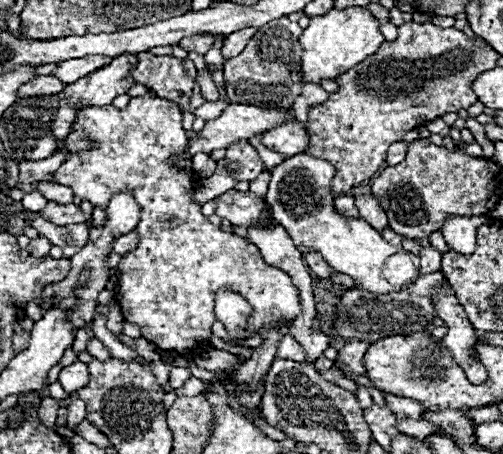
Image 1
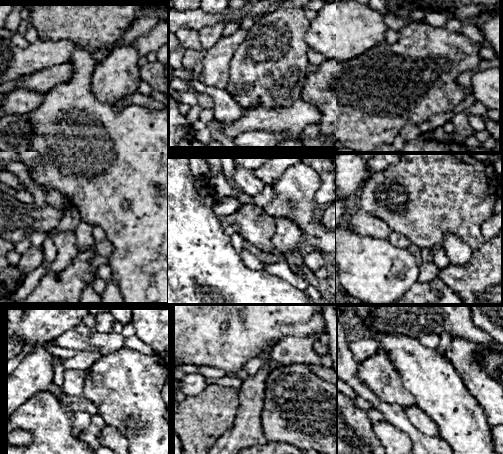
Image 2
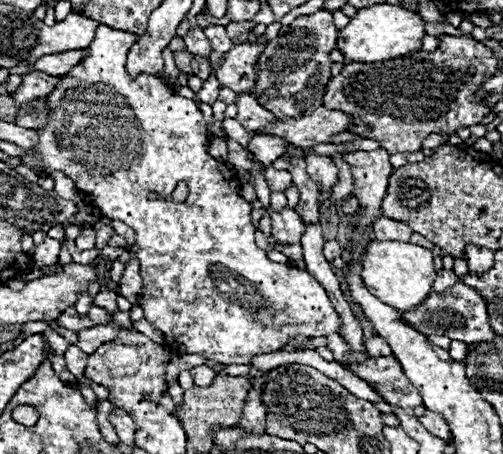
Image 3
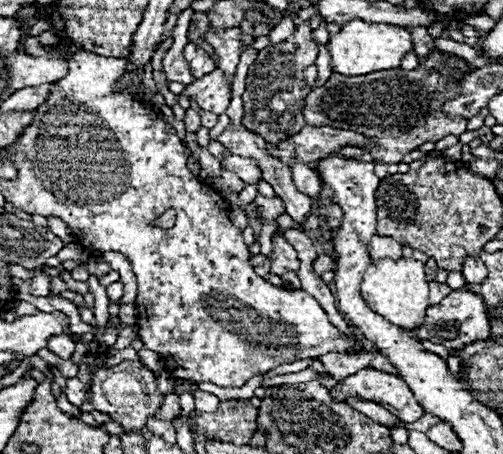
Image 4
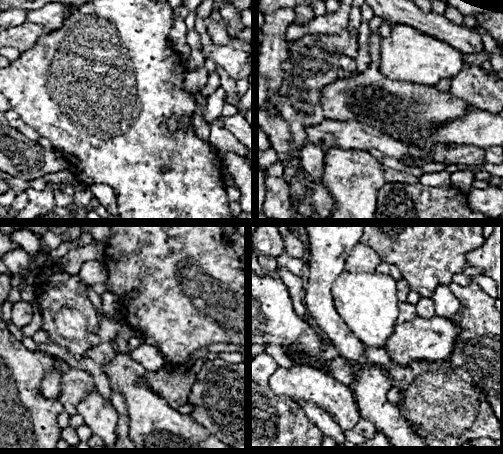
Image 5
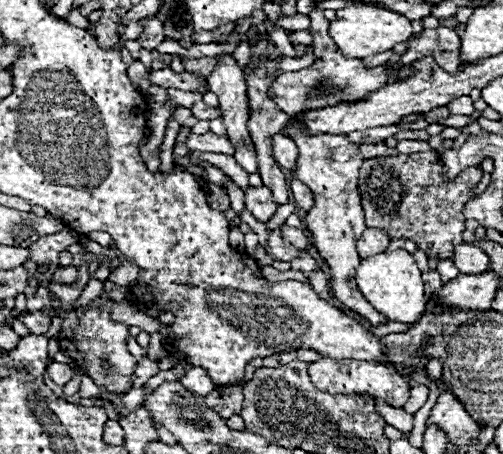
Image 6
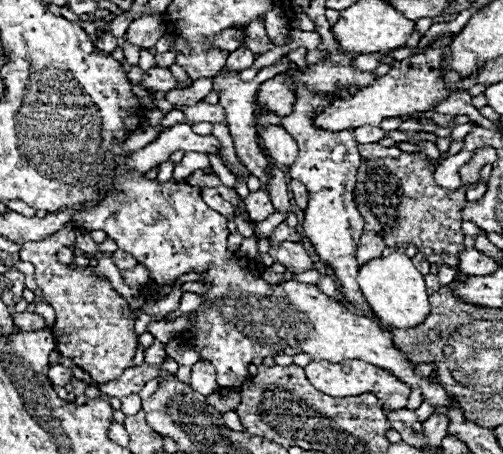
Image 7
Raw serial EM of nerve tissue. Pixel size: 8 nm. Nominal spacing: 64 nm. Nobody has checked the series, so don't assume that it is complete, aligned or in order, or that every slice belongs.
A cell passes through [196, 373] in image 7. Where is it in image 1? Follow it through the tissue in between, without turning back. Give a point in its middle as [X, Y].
[178, 378]

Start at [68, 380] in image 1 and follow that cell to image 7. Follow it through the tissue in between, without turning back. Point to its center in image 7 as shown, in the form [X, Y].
[59, 376]

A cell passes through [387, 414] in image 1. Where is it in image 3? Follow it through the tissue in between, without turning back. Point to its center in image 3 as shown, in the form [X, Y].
[406, 451]

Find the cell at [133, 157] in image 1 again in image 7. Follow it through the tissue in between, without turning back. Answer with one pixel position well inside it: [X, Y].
[55, 139]

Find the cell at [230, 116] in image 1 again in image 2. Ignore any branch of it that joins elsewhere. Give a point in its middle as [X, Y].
[289, 122]

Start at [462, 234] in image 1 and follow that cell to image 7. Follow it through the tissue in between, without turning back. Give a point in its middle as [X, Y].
[473, 264]

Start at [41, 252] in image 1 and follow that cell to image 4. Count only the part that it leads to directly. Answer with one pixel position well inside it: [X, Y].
[41, 286]

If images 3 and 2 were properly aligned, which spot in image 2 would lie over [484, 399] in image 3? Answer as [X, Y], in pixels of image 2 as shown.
[475, 395]

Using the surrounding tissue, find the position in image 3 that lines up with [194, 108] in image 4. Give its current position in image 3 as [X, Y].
[210, 83]

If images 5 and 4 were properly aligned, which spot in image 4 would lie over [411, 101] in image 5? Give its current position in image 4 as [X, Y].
[379, 91]

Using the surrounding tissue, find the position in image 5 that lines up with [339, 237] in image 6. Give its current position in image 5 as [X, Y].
[330, 251]

